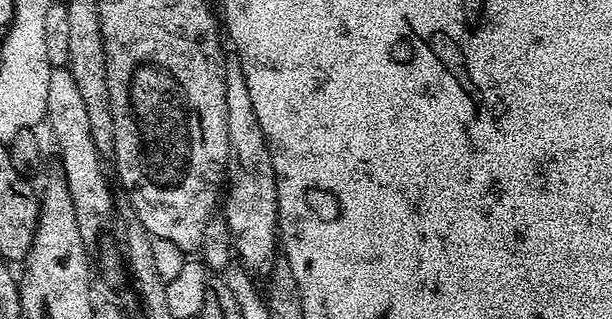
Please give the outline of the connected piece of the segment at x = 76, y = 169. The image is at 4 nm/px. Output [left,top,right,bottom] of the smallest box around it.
[46,66,112,245]

